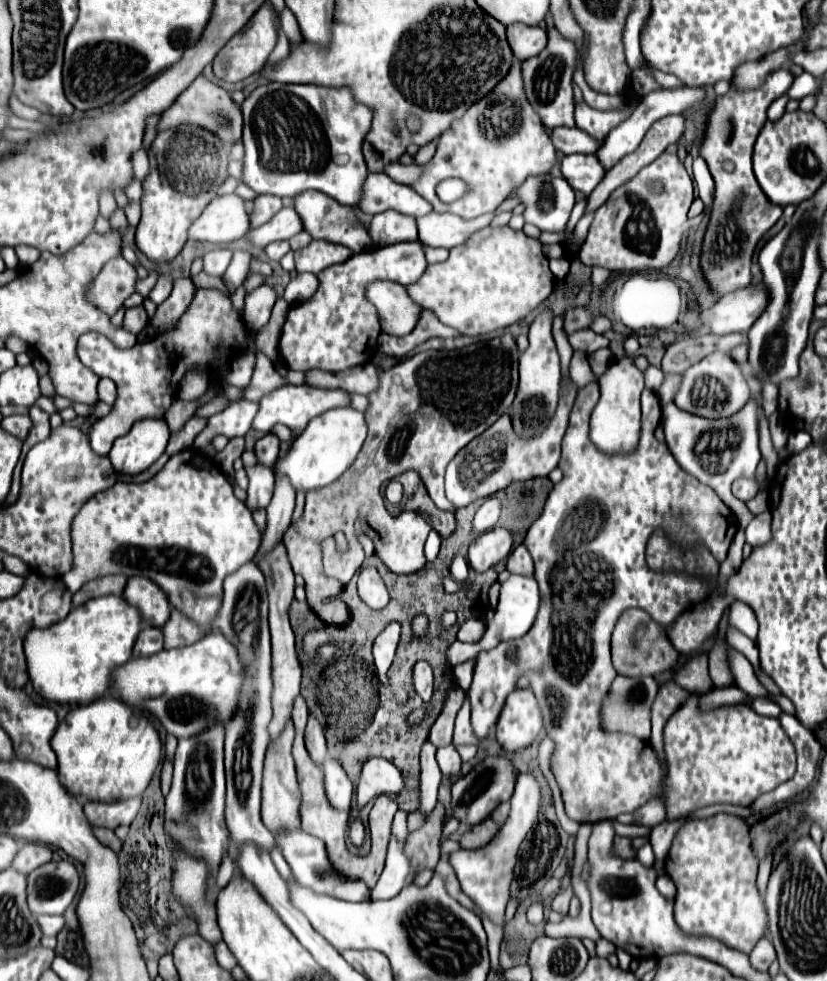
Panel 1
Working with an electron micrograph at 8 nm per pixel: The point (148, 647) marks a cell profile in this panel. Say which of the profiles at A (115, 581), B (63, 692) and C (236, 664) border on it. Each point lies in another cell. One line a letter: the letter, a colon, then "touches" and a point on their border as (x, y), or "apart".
A: apart
B: touches (136, 640)
C: touches (149, 655)

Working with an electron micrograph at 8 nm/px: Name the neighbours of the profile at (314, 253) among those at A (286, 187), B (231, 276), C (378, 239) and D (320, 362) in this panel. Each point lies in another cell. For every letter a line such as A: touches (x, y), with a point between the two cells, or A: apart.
A: apart
B: apart
C: apart
D: touches (334, 264)

